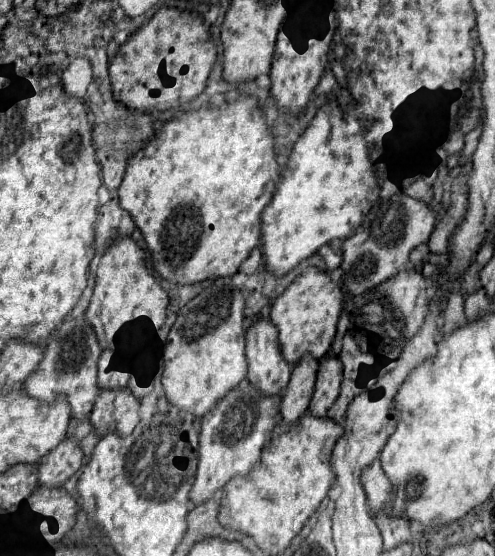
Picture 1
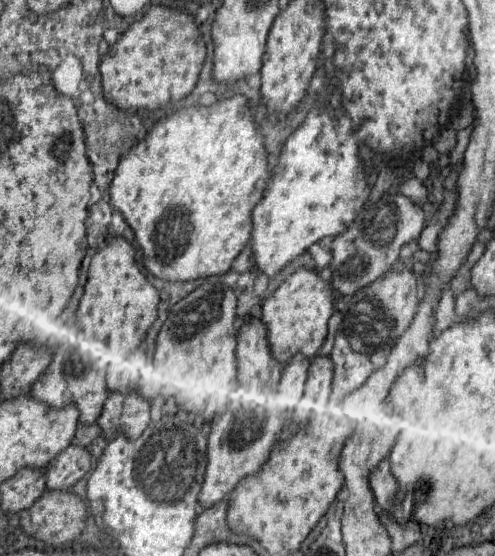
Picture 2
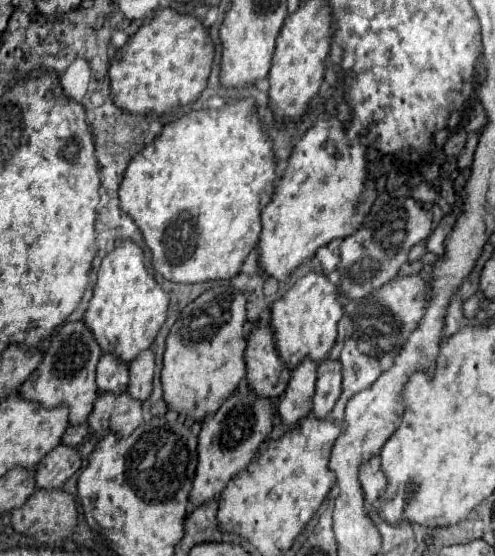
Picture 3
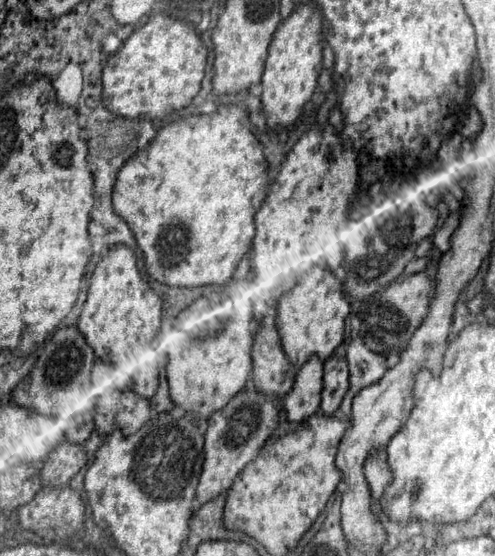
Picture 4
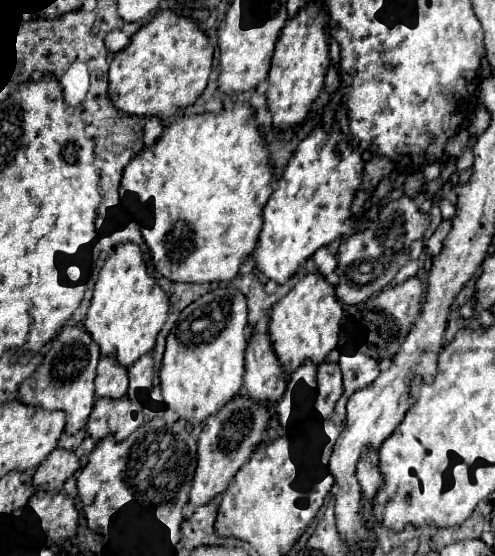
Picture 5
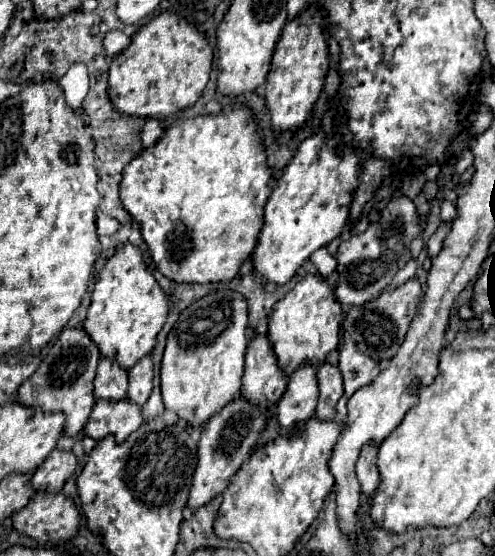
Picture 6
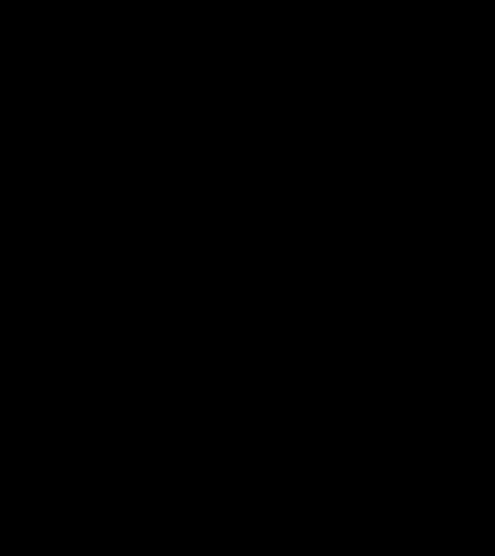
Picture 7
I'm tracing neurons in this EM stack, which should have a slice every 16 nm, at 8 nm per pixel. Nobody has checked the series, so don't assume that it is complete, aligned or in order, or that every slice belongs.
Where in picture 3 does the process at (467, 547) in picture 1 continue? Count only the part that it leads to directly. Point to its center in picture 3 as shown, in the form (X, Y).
(477, 554)

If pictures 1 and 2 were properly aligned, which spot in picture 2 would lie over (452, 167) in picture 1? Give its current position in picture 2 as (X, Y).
(443, 165)

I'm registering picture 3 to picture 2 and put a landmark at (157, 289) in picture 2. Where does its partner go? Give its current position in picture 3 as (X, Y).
(166, 291)

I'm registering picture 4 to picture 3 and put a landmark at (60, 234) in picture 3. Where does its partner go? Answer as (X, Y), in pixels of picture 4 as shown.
(53, 238)

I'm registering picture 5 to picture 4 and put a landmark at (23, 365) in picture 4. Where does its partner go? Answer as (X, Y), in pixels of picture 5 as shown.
(30, 361)

